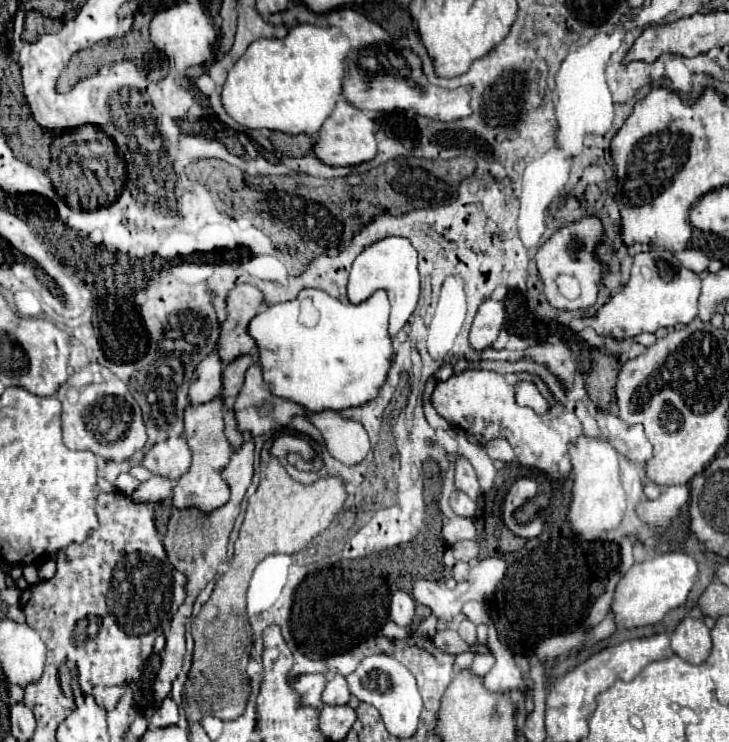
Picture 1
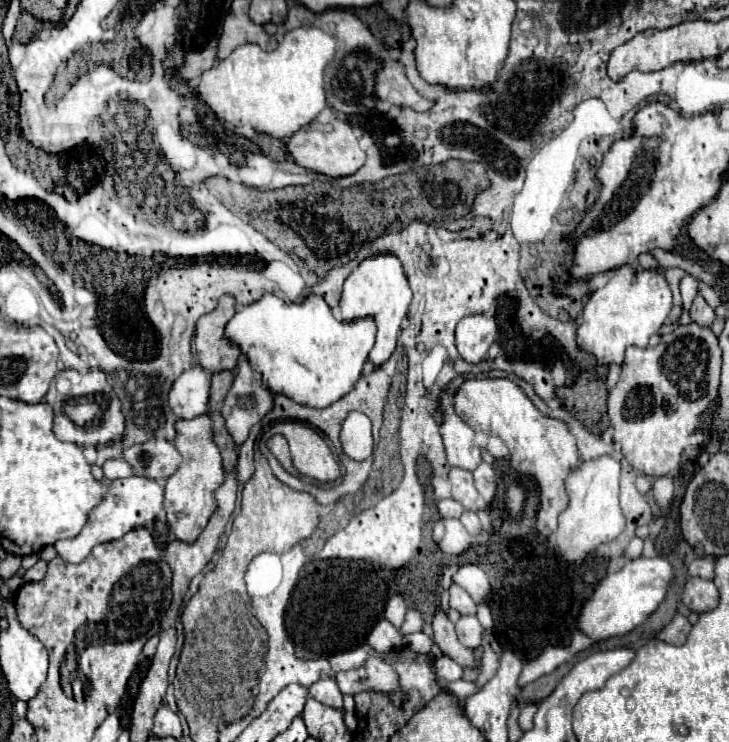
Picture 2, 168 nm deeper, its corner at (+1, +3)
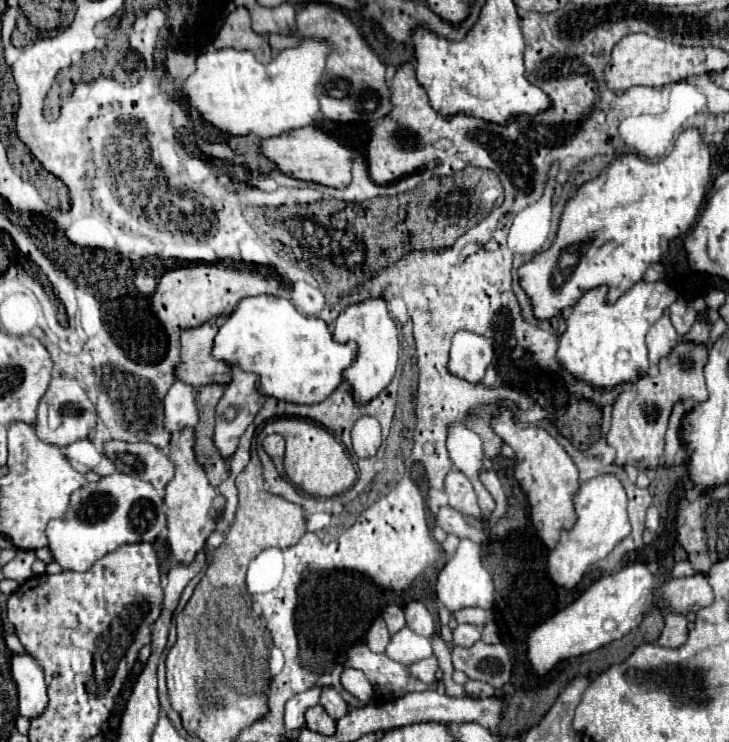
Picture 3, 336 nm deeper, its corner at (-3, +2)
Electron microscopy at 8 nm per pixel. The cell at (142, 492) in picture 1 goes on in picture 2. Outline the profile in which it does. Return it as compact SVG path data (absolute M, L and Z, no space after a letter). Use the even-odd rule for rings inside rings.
M129 476L129 478L113 480L113 484L111 484L109 492L105 494L105 498L101 500L101 504L91 510L91 514L87 518L87 524L81 530L81 534L75 536L75 538L69 538L69 540L59 540L55 544L55 550L65 562L79 564L89 556L93 546L97 546L101 542L117 540L133 528L151 526L155 516L159 514L161 506L163 506L163 486L161 486L161 482L149 480L149 478L143 478L143 476Z

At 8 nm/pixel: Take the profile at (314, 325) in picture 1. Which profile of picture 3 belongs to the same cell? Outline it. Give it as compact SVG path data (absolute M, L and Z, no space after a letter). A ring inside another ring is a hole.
M257 295L257 297L243 297L233 313L219 325L219 331L213 341L213 357L217 361L225 361L227 365L237 365L245 371L259 375L259 391L263 395L283 399L289 403L321 403L325 401L341 383L343 371L353 363L357 353L355 343L337 343L331 337L331 327L317 319L301 315L287 299L273 297L273 295Z

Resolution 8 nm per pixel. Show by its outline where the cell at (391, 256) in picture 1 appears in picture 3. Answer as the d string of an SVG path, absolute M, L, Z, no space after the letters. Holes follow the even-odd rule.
M383 297L367 299L363 303L347 307L335 321L333 327L335 341L355 341L357 343L357 361L345 369L345 381L349 389L357 393L357 401L371 401L389 385L397 369L397 353L399 353L399 339L397 339L397 323L391 319L387 303Z

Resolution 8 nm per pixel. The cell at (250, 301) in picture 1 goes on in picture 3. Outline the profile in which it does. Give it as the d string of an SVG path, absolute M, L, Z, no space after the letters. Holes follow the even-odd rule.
M215 319L181 333L181 355L175 377L187 385L227 385L231 381L231 367L223 361L213 359L213 339L217 333Z

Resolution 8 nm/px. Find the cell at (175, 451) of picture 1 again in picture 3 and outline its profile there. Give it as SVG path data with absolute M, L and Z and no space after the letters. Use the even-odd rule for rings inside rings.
M107 441L105 457L113 461L117 471L149 481L159 493L163 493L165 485L173 479L173 463L161 449L149 443Z

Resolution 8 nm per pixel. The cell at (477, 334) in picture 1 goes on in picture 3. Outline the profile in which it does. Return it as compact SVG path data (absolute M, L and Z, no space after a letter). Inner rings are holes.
M457 331L451 343L451 355L449 355L449 373L453 373L455 377L461 377L463 381L469 383L481 383L483 375L487 368L495 359L495 349L493 341L483 337L483 335L475 335L469 331Z

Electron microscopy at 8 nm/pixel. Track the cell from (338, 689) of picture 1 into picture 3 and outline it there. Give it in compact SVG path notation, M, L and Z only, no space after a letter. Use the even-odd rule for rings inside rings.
M325 687L321 693L321 705L325 707L325 711L329 713L331 719L341 719L349 709L347 703L343 701L343 697L333 689L333 687Z

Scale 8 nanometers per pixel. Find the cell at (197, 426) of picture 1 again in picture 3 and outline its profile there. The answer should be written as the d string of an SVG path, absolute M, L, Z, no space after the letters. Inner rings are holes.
M181 429L171 435L169 443L169 459L175 465L175 477L165 487L165 505L167 505L167 543L171 553L181 565L189 565L195 555L205 547L211 531L215 529L217 517L225 505L225 499L219 495L215 487L209 485L205 471L197 465L193 453L195 433L193 429Z

